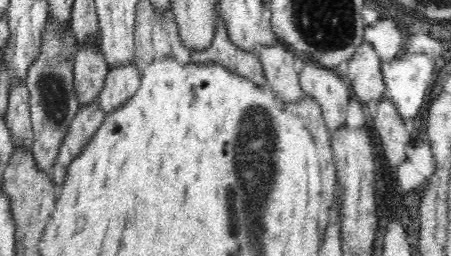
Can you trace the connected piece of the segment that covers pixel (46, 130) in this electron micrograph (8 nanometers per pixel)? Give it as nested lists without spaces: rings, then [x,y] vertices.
[[[49,16],[44,29],[43,42],[40,46],[40,56],[30,64],[27,84],[29,90],[29,109],[33,128],[32,153],[38,170],[50,173],[52,164],[60,152],[62,142],[70,130],[70,122],[76,116],[80,105],[76,98],[74,86],[74,57],[77,52],[76,34],[72,33],[72,24],[62,29],[60,25],[52,23]]]

